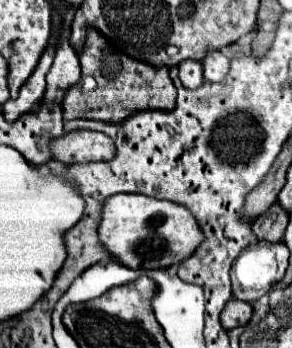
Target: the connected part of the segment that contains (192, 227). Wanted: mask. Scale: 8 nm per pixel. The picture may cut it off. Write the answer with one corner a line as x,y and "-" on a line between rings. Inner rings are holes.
114,194
102,206
98,224
102,246
128,268
170,268
188,258
204,240
194,216
180,204
142,194

